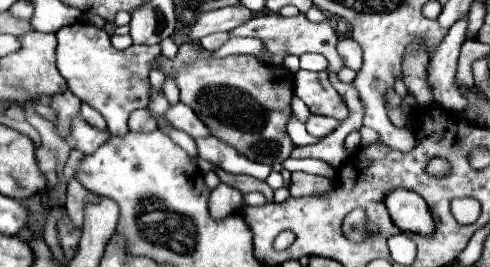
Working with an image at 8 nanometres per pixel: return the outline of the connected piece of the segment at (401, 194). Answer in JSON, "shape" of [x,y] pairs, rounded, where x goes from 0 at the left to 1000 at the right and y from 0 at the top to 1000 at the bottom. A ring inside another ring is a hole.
{"shape":[[[798,704],[786,734],[786,772],[802,839],[810,839],[822,869],[884,869],[884,816],[855,727],[831,704]]]}

